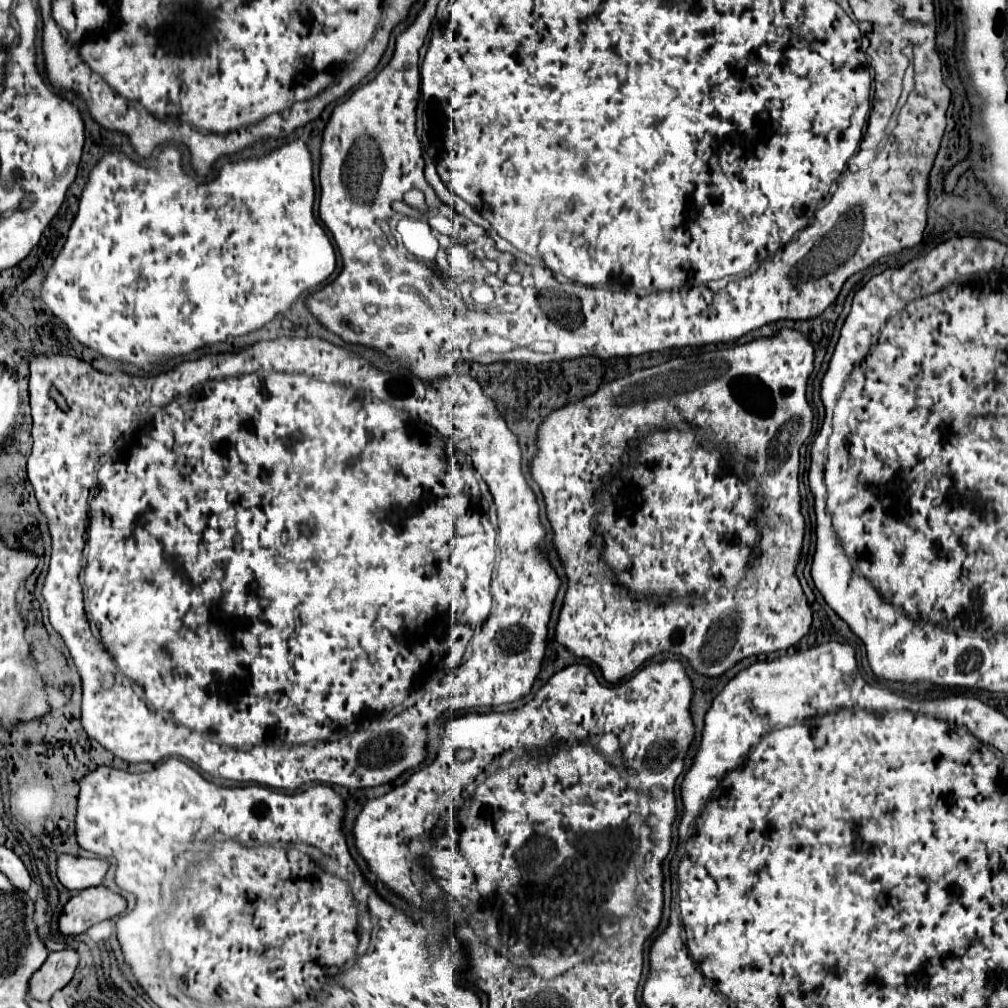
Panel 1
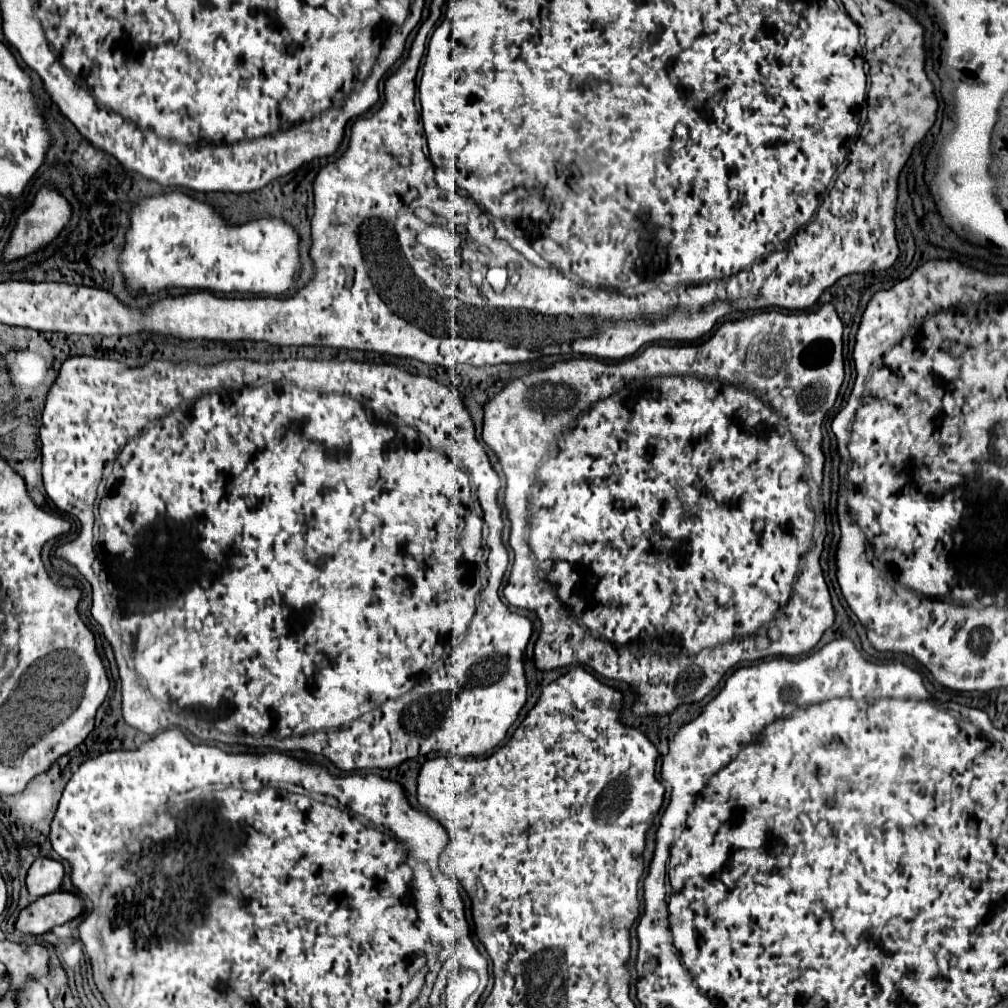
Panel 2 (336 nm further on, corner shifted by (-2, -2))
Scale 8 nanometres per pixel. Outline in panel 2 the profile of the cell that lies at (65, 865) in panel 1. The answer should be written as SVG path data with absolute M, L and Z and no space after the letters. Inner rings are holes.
M36 859L26 875L26 887L32 897L42 897L60 889L64 877L62 863L54 859Z

